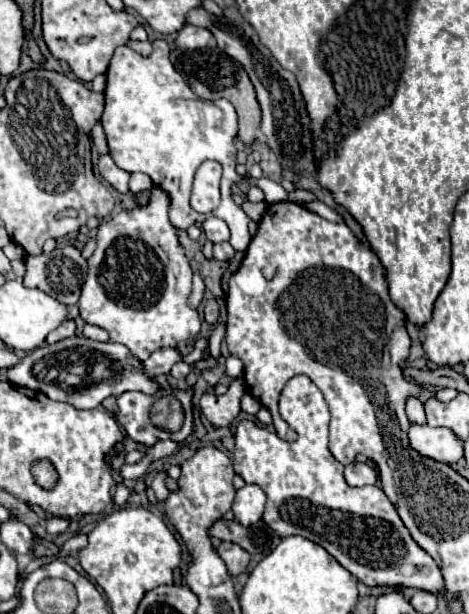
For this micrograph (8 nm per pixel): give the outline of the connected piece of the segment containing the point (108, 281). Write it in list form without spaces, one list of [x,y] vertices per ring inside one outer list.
[[[154,186],[146,206],[122,210],[98,226],[98,246],[88,258],[88,276],[78,302],[84,322],[108,330],[110,342],[128,346],[138,360],[148,360],[152,352],[164,346],[174,348],[180,342],[194,340],[200,332],[200,314],[188,304],[192,292],[192,268],[184,248],[180,246],[176,228],[168,218],[168,206],[168,192],[160,190],[160,186]]]

